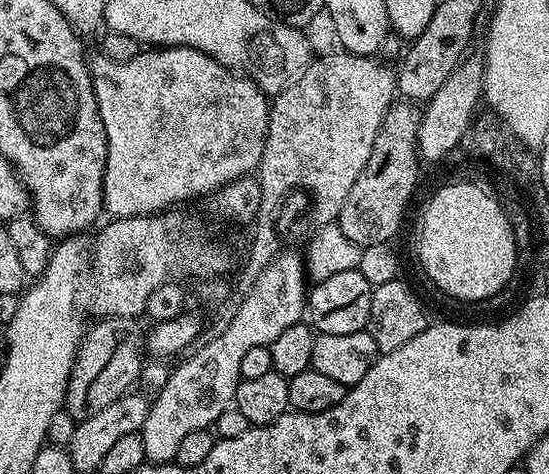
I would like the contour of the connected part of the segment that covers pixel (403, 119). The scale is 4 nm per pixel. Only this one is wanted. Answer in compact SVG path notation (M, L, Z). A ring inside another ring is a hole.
M395 103L388 110L380 130L377 131L372 154L369 155L361 175L357 176L356 183L350 188L345 205L340 211L337 224L341 227L341 231L345 231L345 239L351 239L353 243L357 243L361 247L364 245L386 245L394 242L395 232L403 225L407 204L410 203L411 196L415 193L415 184L419 181L421 158L417 152L417 142L419 140L420 120L420 110L411 103Z

